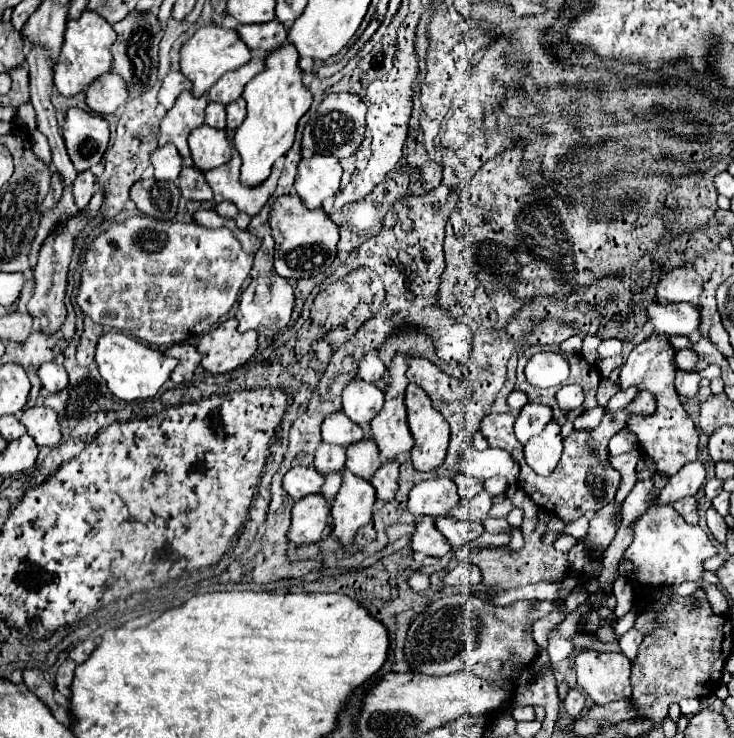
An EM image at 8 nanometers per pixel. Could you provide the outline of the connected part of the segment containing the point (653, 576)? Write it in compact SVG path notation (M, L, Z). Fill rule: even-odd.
M655 506L655 508L649 508L635 524L633 524L633 532L635 532L635 540L633 540L633 544L625 550L625 558L627 560L631 560L633 562L633 566L635 566L635 570L629 574L629 580L631 582L635 582L637 586L639 586L639 590L643 590L645 592L645 596L647 596L647 590L657 590L657 586L671 586L671 584L681 584L681 582L687 582L687 580L699 580L701 578L701 574L703 574L703 568L701 568L701 564L703 564L703 560L705 558L709 558L709 556L715 556L717 554L717 548L711 544L711 540L707 538L707 534L699 528L699 526L691 526L691 524L687 524L675 510L673 510L673 506Z

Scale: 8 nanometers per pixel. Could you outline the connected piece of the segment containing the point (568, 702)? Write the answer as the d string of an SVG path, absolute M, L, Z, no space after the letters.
M571 688L571 690L567 692L565 700L563 700L563 708L567 710L569 716L575 718L575 716L579 716L579 712L583 710L583 706L585 706L585 696L583 696L583 692L577 690L577 688Z

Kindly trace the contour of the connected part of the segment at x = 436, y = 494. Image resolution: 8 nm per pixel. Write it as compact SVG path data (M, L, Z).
M449 478L423 480L409 492L409 512L415 518L421 518L421 514L429 514L433 518L449 516L449 510L457 506L457 502L457 486Z

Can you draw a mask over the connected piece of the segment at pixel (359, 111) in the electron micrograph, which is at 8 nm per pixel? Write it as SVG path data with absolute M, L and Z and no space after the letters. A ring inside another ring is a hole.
M329 94L323 98L319 108L309 116L303 132L303 148L315 154L333 154L339 160L357 152L361 140L365 138L365 114L367 106L355 94Z

